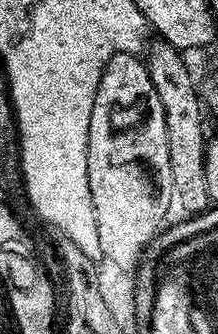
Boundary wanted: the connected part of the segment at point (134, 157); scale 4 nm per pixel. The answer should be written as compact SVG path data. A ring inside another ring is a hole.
M116 54L107 60L95 104L91 108L87 144L87 184L91 184L91 204L95 204L95 225L99 228L101 258L115 260L128 272L137 269L141 253L163 227L171 214L171 156L167 156L167 132L159 92L151 84L144 61L137 54Z

